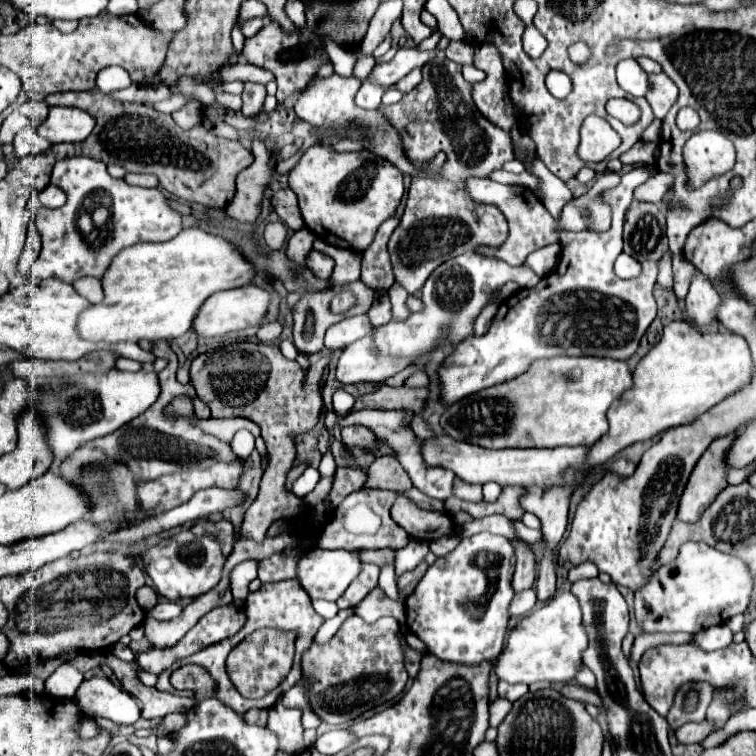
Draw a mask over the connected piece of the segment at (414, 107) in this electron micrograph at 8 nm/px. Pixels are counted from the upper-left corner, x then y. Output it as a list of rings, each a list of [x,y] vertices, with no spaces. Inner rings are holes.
[[[435,58],[433,62],[423,66],[423,82],[417,88],[405,94],[401,102],[381,108],[385,120],[389,120],[389,124],[393,124],[397,132],[401,132],[401,144],[405,144],[405,154],[413,164],[417,164],[417,176],[411,182],[405,212],[401,216],[397,230],[389,240],[389,254],[395,270],[395,282],[401,284],[409,294],[415,294],[419,288],[423,288],[429,274],[439,264],[443,264],[443,260],[449,260],[465,252],[473,252],[479,246],[499,248],[507,240],[507,220],[501,214],[501,210],[493,204],[477,204],[475,200],[469,200],[469,196],[465,196],[463,190],[465,180],[475,176],[489,178],[493,170],[501,170],[505,162],[513,160],[513,146],[509,132],[497,128],[495,124],[485,120],[485,116],[481,116],[481,112],[473,104],[471,88],[473,88],[471,82],[463,78],[461,66],[457,62],[447,58]],[[439,152],[447,154],[441,174],[439,176],[427,174],[429,160],[433,160],[433,156],[437,156]]]

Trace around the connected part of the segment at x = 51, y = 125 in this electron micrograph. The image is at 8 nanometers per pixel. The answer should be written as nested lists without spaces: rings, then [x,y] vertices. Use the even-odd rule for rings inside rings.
[[[55,106],[49,112],[51,114],[37,128],[37,132],[43,138],[51,140],[53,144],[59,144],[59,142],[81,142],[95,128],[93,116],[89,116],[85,110]]]

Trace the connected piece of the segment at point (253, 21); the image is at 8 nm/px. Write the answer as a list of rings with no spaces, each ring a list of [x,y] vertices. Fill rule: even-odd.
[[[249,18],[239,24],[239,30],[245,38],[249,38],[249,36],[255,36],[261,30],[261,26],[263,26],[263,18]]]

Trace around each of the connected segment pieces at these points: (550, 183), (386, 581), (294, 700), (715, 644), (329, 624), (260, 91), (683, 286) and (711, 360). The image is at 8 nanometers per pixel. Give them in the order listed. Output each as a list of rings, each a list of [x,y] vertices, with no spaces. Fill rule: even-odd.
[[[535,158],[535,162],[533,162],[533,174],[541,178],[541,186],[537,188],[537,192],[543,194],[545,208],[551,212],[551,216],[555,220],[559,220],[563,206],[573,200],[571,190],[565,186],[563,180],[559,180],[557,176],[553,176],[539,158]]]
[[[388,564],[381,568],[381,574],[379,574],[379,584],[377,584],[385,594],[391,596],[391,600],[397,600],[397,602],[403,602],[399,590],[397,590],[397,576],[395,576],[395,567],[393,564]]]
[[[297,682],[283,698],[281,698],[283,706],[291,706],[291,708],[303,708],[307,706],[307,688],[301,686],[301,682]]]
[[[719,624],[713,628],[707,628],[695,636],[695,644],[699,644],[703,650],[719,650],[726,648],[733,642],[733,632],[727,624]]]
[[[355,607],[341,609],[338,614],[332,618],[325,620],[321,628],[318,630],[314,637],[314,641],[317,643],[329,641],[339,630],[342,623],[351,615],[354,615]]]
[[[247,82],[245,88],[243,88],[243,94],[241,94],[241,98],[243,98],[241,114],[251,116],[251,114],[259,112],[261,106],[263,106],[263,102],[265,102],[265,96],[267,96],[265,84],[253,84],[253,82]]]
[[[673,258],[673,278],[675,278],[675,296],[685,298],[689,282],[693,276],[693,266],[685,258]]]
[[[671,320],[663,338],[647,352],[633,372],[633,388],[615,400],[607,412],[609,432],[589,448],[589,464],[603,464],[623,448],[651,440],[671,426],[689,424],[753,378],[749,344],[733,332],[701,332],[685,320]]]

